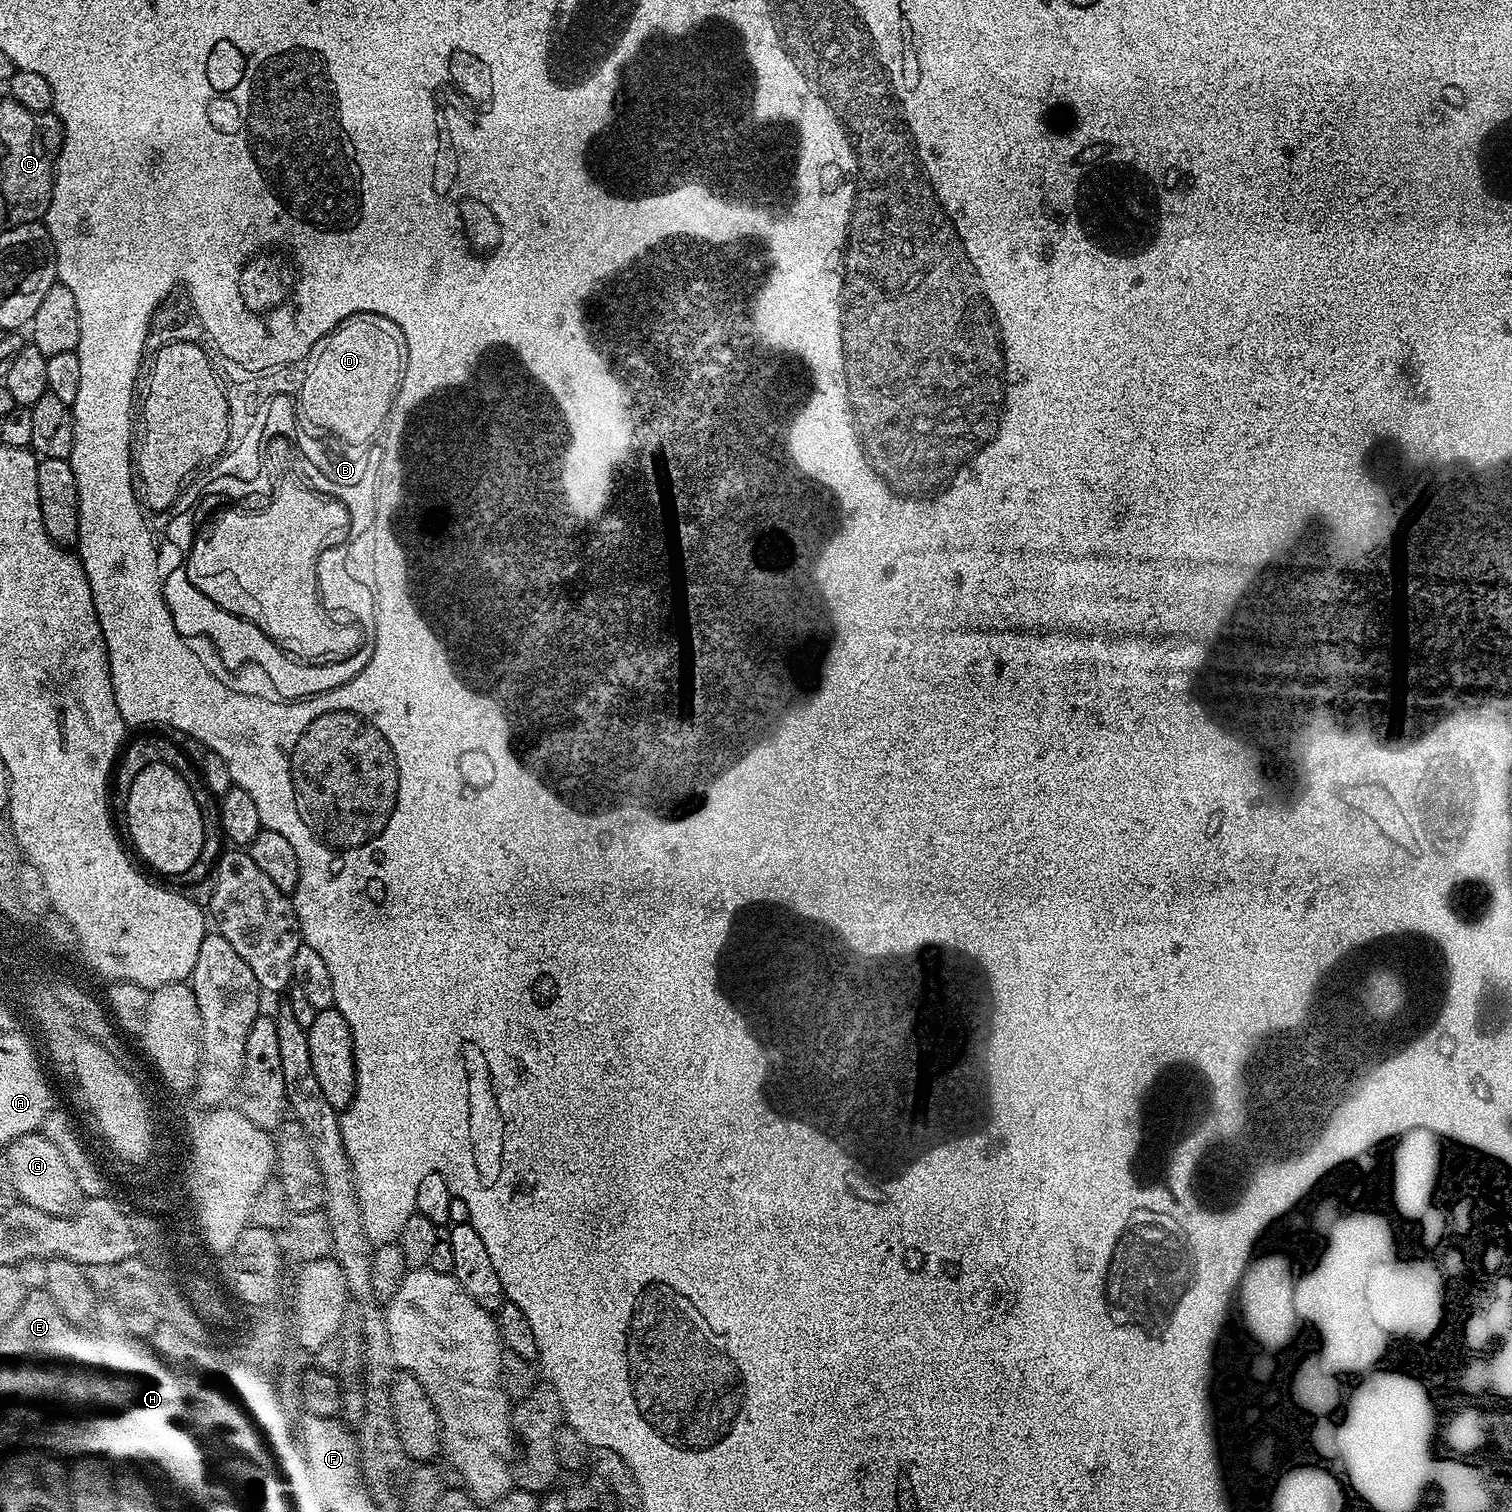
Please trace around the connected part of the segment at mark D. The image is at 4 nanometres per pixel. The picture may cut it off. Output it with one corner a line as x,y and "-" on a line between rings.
356,312
351,320
344,321
340,327
326,333
308,352
306,378
302,382
298,399
298,411
305,421
313,424
320,432
337,433
346,438
362,438
381,435
388,422
388,411
392,400
402,387
402,377
406,363
406,349
402,330
390,318
378,314

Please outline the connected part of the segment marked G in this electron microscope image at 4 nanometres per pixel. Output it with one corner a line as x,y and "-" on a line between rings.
34,1131
7,1145
6,1155
12,1191
23,1203
55,1216
69,1217
77,1211
82,1193
70,1166
66,1166
66,1158
62,1158
54,1142
47,1140
39,1131

